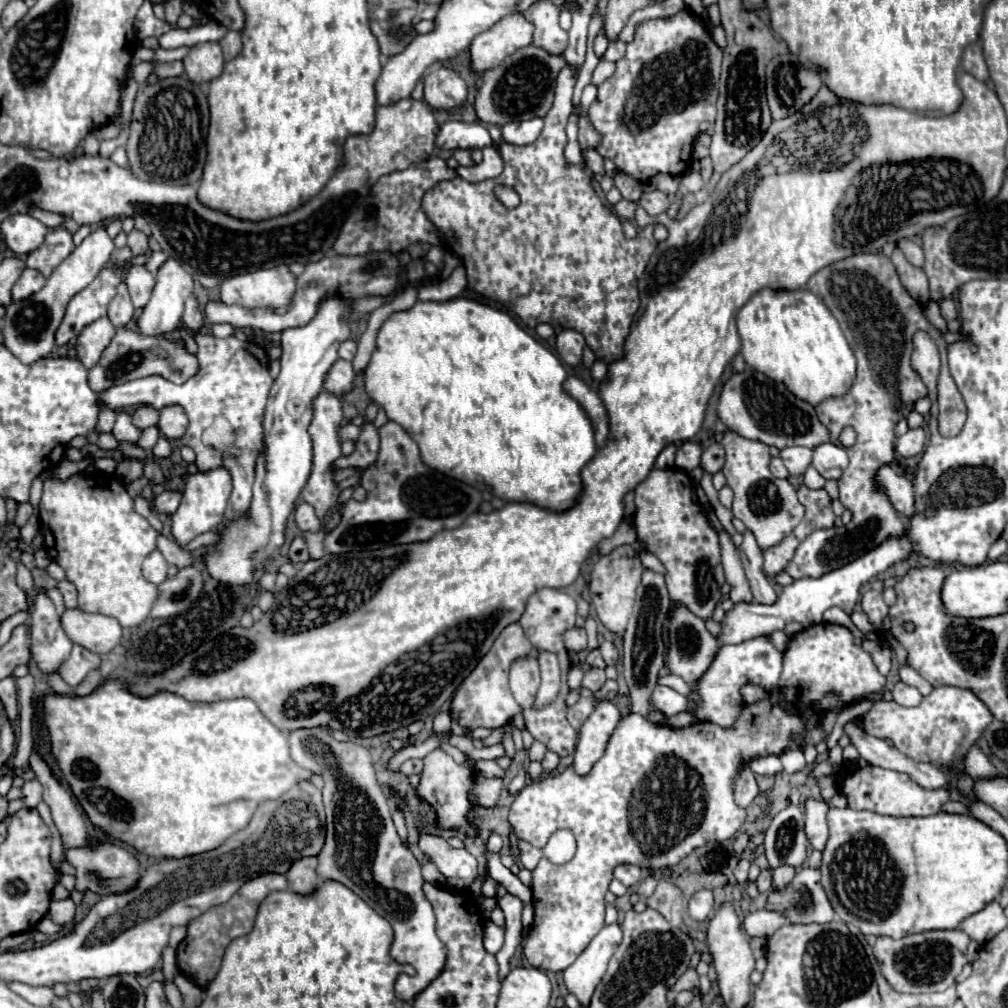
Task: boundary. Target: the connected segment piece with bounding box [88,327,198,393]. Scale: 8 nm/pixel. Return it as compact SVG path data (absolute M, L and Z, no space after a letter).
M122 327L116 331L112 343L104 349L100 361L92 369L88 369L88 385L92 391L100 393L112 385L148 375L162 375L174 383L184 383L196 373L196 369L198 369L196 357L190 355L184 347L166 341L164 337L140 337L140 333Z

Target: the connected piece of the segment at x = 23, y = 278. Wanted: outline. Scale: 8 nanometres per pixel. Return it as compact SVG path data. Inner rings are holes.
M24 269L22 275L18 277L16 285L12 287L12 299L14 301L22 301L22 299L28 299L32 293L40 291L44 287L46 279L36 273L36 269Z

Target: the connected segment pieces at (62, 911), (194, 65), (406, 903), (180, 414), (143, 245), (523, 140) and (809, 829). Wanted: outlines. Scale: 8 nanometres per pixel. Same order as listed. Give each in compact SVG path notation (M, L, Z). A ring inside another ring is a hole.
M68 897L68 899L52 901L46 917L52 919L54 923L58 923L58 925L66 925L66 923L72 923L74 911L76 911L76 905L74 905L74 901Z
M208 41L208 43L198 43L190 47L188 55L184 57L184 67L190 81L196 81L196 83L212 81L222 73L222 67L224 67L220 45Z
M298 729L288 735L292 759L302 767L310 769L312 773L318 773L324 779L324 809L326 809L326 843L322 853L318 855L318 879L320 881L338 881L346 885L350 891L354 891L360 899L364 899L378 915L382 915L394 929L394 943L390 949L390 955L398 963L408 963L416 969L414 975L400 975L396 981L396 997L402 1001L412 1001L422 989L428 987L430 981L434 981L446 963L446 945L436 937L434 931L434 911L430 901L426 899L422 885L424 877L420 871L420 863L412 855L408 847L402 845L396 827L392 823L390 805L388 799L376 781L376 773L372 767L372 759L366 747L348 741L340 743L336 741L328 731L324 729Z
M170 405L160 409L158 429L166 439L180 439L188 427L188 417L180 405Z
M132 229L132 231L128 233L128 247L130 247L136 255L140 255L140 253L144 253L144 251L148 249L148 237L146 237L142 231Z
M534 117L528 121L512 121L502 127L502 137L512 145L528 145L538 139L542 127L544 127L544 121L540 117Z
M808 799L806 801L806 837L812 849L822 851L828 841L828 825L826 825L828 805L822 799Z

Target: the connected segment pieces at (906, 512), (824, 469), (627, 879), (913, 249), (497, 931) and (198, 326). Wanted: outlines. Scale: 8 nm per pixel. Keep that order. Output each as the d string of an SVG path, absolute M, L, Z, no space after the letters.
M884 465L880 467L878 475L876 475L876 481L886 489L894 509L898 513L902 513L904 517L912 517L916 513L916 507L914 507L914 485L910 479L898 475L892 467Z
M824 443L814 449L812 465L826 479L840 479L840 475L848 467L848 455L842 447L836 447L832 443Z
M622 863L614 869L614 877L624 883L626 887L632 887L634 883L640 881L640 867L638 865L630 865L630 863Z
M900 239L898 241L898 247L904 251L906 259L914 265L914 267L922 267L924 265L924 251L918 243L910 241L910 239Z
M492 921L484 923L484 949L492 955L496 955L504 945L504 929L494 925Z
M194 295L186 301L186 309L184 309L184 325L186 325L194 335L198 335L198 333L204 329L202 307L200 307L200 303L196 301Z

